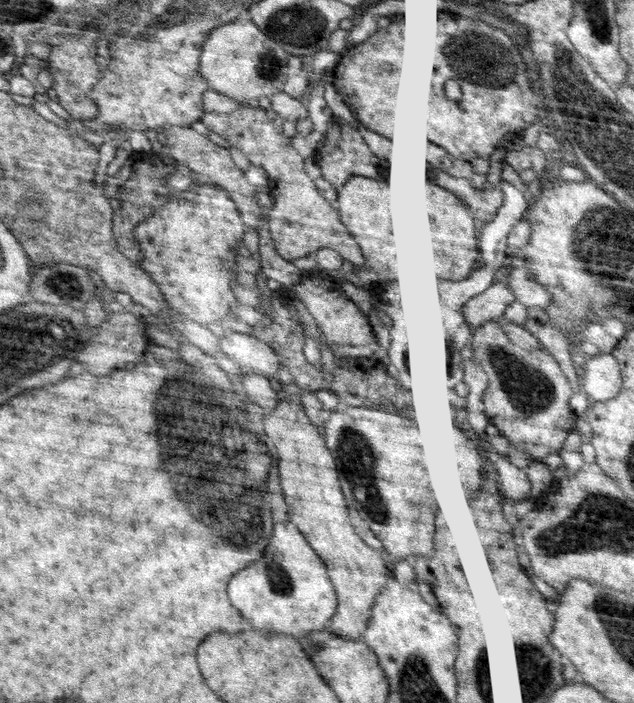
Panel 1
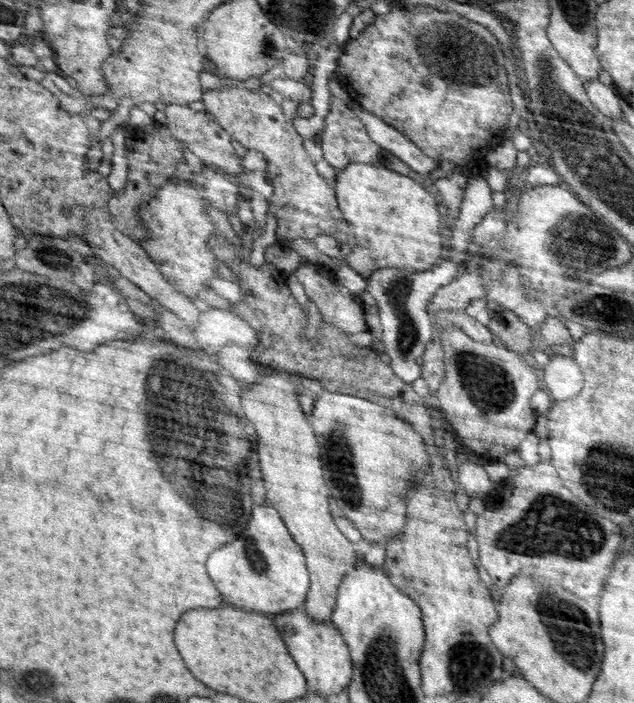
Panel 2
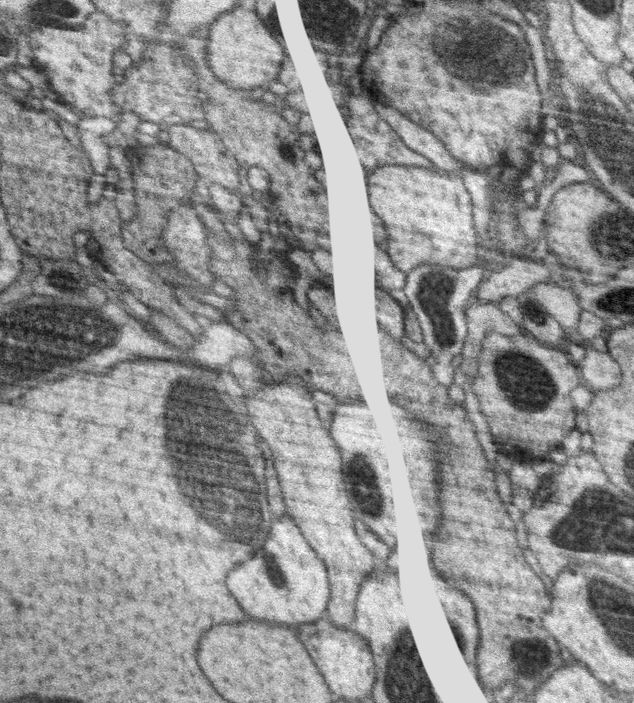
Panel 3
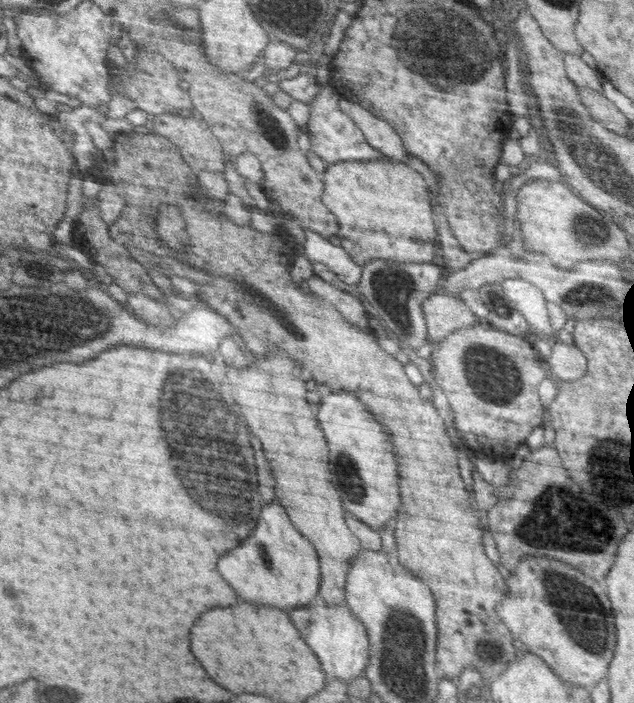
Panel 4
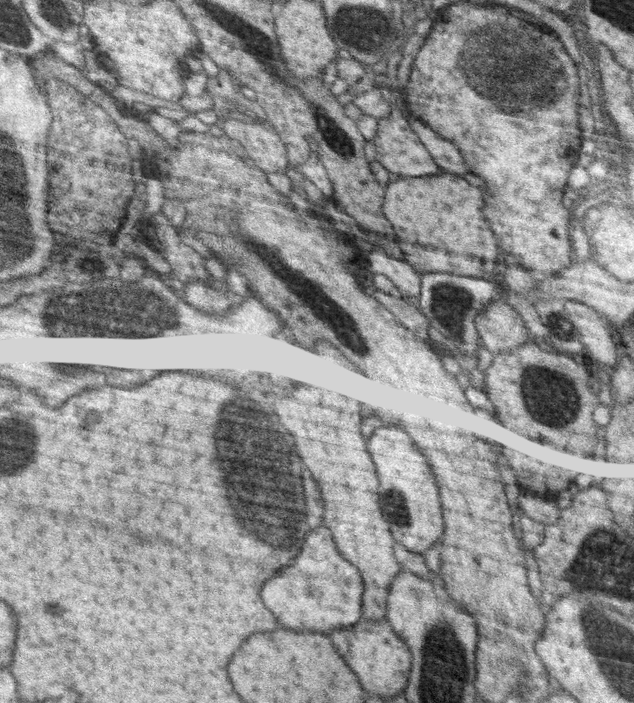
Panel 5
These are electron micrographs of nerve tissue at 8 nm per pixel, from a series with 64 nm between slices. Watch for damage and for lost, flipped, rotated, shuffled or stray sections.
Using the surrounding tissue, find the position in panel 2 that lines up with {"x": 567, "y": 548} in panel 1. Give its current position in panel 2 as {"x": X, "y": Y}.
{"x": 518, "y": 549}

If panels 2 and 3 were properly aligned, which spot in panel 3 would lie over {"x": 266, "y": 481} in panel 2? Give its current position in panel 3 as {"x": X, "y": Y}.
{"x": 285, "y": 499}

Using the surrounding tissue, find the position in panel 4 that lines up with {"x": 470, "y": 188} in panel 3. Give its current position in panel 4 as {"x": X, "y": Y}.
{"x": 431, "y": 186}

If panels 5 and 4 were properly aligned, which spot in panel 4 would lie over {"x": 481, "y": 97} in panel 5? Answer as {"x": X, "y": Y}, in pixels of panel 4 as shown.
{"x": 412, "y": 73}

